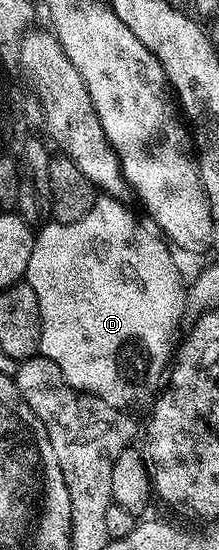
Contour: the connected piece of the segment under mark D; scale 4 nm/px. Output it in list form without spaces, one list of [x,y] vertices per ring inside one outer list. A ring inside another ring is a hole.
[[[98,195],[93,201],[91,210],[83,218],[79,218],[70,224],[58,224],[46,222],[40,225],[33,241],[31,250],[31,262],[27,262],[24,283],[35,290],[35,298],[39,298],[39,314],[41,315],[41,351],[40,355],[46,356],[63,374],[63,378],[72,388],[80,392],[89,392],[98,396],[103,402],[111,406],[125,410],[141,396],[145,388],[145,380],[157,380],[166,373],[175,356],[175,341],[178,339],[177,327],[181,319],[187,316],[187,284],[181,281],[181,272],[173,261],[174,253],[170,245],[156,231],[148,232],[131,213],[125,209],[126,205],[113,196]]]

